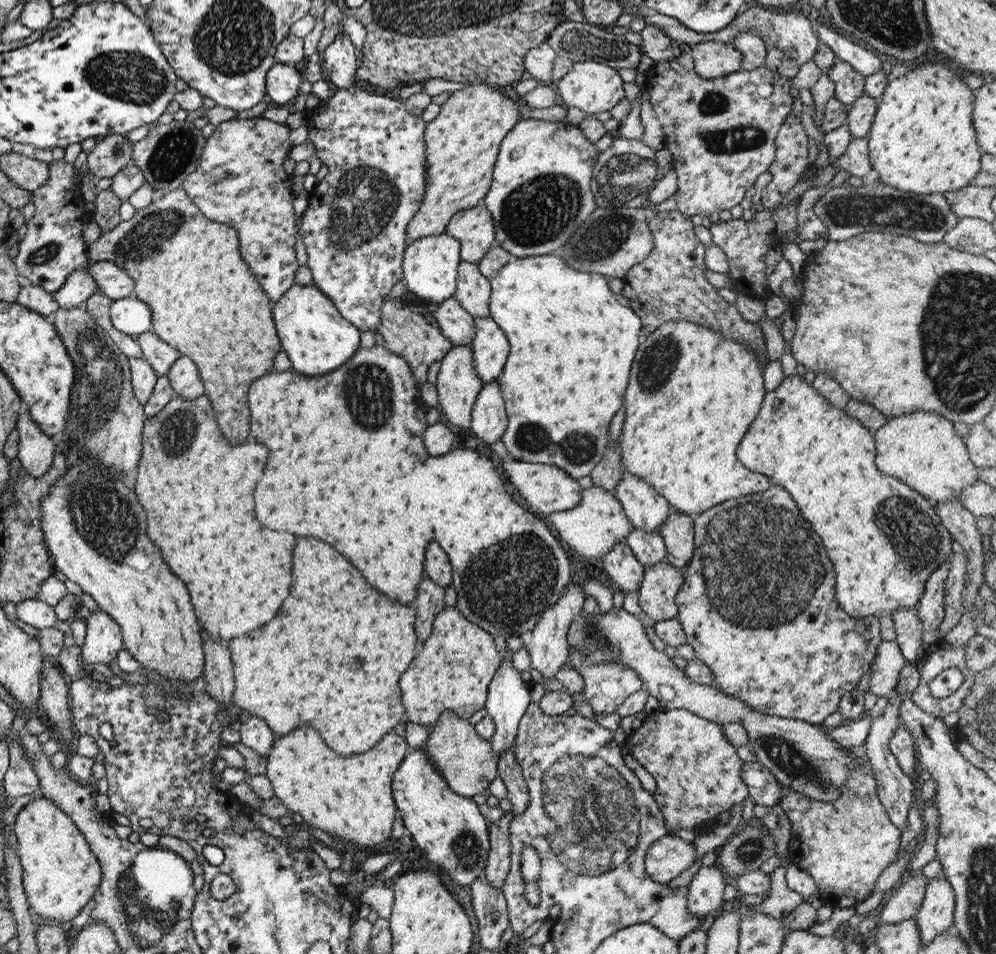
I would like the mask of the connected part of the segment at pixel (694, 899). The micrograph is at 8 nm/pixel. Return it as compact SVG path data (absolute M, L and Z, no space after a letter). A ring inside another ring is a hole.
M715 863L711 866L700 866L686 886L689 914L693 918L714 914L723 900L723 887L726 882Z

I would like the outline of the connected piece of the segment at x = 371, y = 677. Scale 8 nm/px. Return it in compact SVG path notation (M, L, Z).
M297 540L289 596L275 618L249 634L231 638L227 646L233 662L232 703L261 718L275 737L309 724L334 754L349 757L373 748L377 740L404 720L399 677L413 658L413 610L391 604L385 596L371 590L343 556L319 540Z

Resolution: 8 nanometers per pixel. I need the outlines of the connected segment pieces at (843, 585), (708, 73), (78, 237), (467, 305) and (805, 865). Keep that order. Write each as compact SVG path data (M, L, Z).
M793 372L791 376L785 376L781 383L772 390L764 394L761 406L755 415L755 419L751 421L749 428L745 431L743 438L736 446L735 456L737 460L747 468L753 470L757 474L762 474L769 478L769 484L773 486L783 486L783 490L787 490L791 494L791 500L797 504L801 516L809 522L809 526L819 534L827 556L833 564L833 572L835 572L835 600L841 606L843 612L847 612L850 618L864 618L863 616L883 616L899 610L899 608L911 608L923 595L925 583L931 572L935 572L939 566L942 566L952 555L952 542L950 534L940 524L940 519L936 516L932 503L925 497L921 497L917 492L911 490L905 484L897 481L897 478L887 476L883 472L877 470L874 462L874 438L873 432L865 428L859 420L851 418L849 414L845 414L844 410L833 408L833 404L829 404L823 394L811 388L811 384L807 385L797 372Z
M714 41L691 46L690 56L695 75L699 78L720 78L740 71L741 52Z
M57 160L48 165L47 182L30 192L34 214L24 222L25 235L12 258L20 288L32 285L52 294L61 288L73 270L89 265L82 232L83 223L93 218L93 214L85 210L85 202L79 198L81 184L78 176L72 163Z
M459 261L456 289L452 297L473 318L487 318L489 316L490 283L488 280L479 272L478 264Z
M849 745L841 749L855 759L856 766L848 772L839 798L833 802L814 801L785 788L779 805L790 822L788 859L813 878L819 892L815 901L837 909L853 909L875 890L879 874L896 860L902 832L889 820L879 802L877 782L862 748Z

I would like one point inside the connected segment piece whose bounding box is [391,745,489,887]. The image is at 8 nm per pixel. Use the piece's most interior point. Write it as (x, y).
(448, 830)

